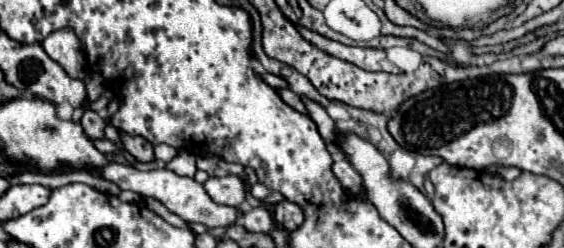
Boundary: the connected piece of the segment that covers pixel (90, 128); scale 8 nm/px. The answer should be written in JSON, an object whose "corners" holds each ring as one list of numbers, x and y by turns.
{"corners":[[87,110,81,118,81,126,91,140,105,140,105,120,97,112]]}

